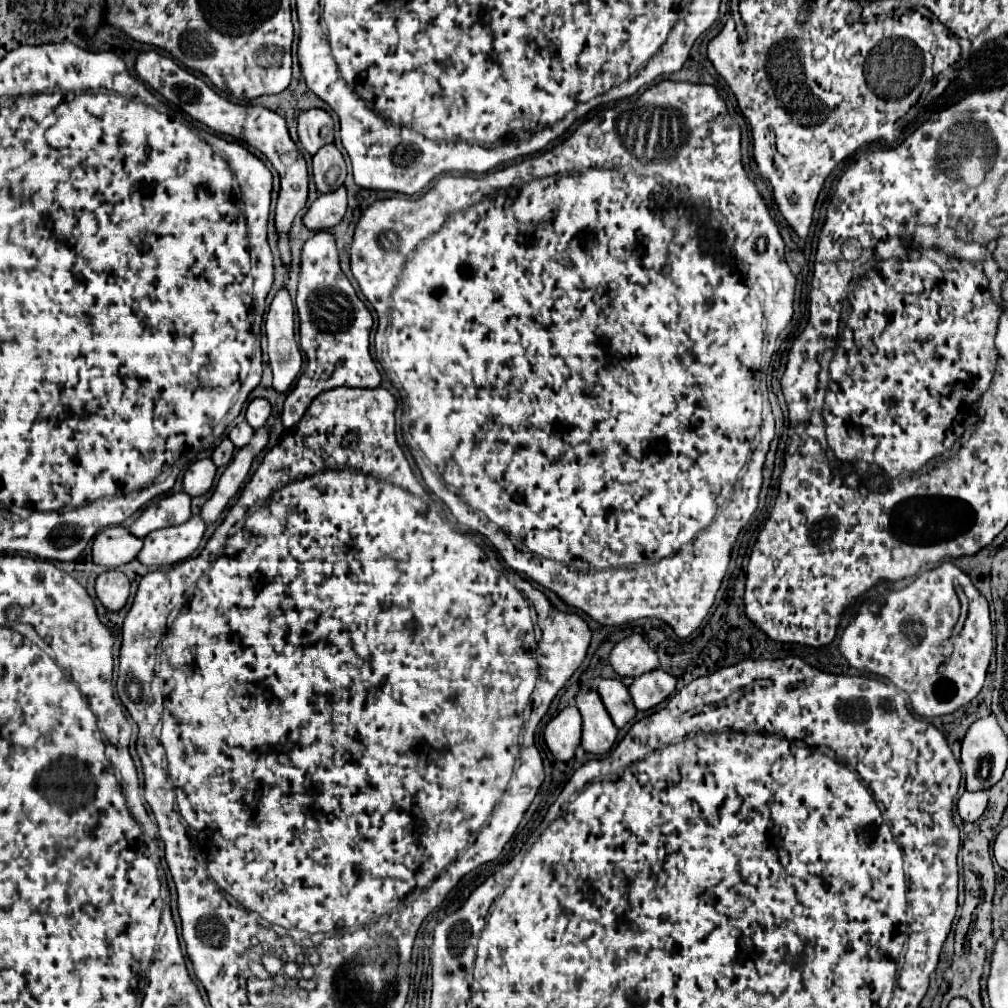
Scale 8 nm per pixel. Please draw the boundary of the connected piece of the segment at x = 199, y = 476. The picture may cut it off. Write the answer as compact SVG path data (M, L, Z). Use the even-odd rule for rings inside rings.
M209 458L197 460L187 468L183 476L185 492L189 496L203 496L213 486L213 480L215 480L215 464Z

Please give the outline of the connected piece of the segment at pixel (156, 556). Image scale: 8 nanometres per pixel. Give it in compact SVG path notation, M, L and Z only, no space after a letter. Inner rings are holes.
M199 516L189 518L185 524L155 530L145 536L145 544L137 560L151 568L169 568L189 558L197 548L205 532L205 522Z

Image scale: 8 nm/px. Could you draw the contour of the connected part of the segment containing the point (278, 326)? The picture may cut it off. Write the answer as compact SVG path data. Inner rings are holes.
M281 288L267 312L265 332L269 340L269 360L273 368L273 388L277 392L289 390L297 378L303 358L299 344L295 342L295 322L293 322L293 302L287 288Z

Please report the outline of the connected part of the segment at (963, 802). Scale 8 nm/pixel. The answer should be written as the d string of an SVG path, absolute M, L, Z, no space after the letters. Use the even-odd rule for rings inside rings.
M987 790L965 792L957 802L957 812L963 822L977 822L987 808Z

